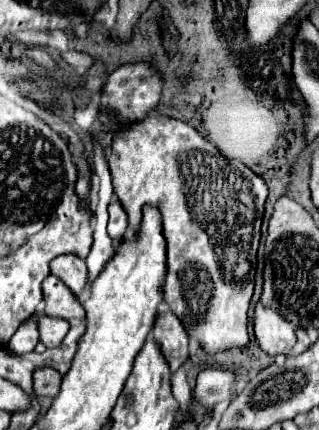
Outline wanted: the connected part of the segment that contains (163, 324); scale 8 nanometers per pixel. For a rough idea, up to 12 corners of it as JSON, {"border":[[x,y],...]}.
{"border":[[174,313],[156,317],[152,337],[172,371],[188,361],[188,333]]}

